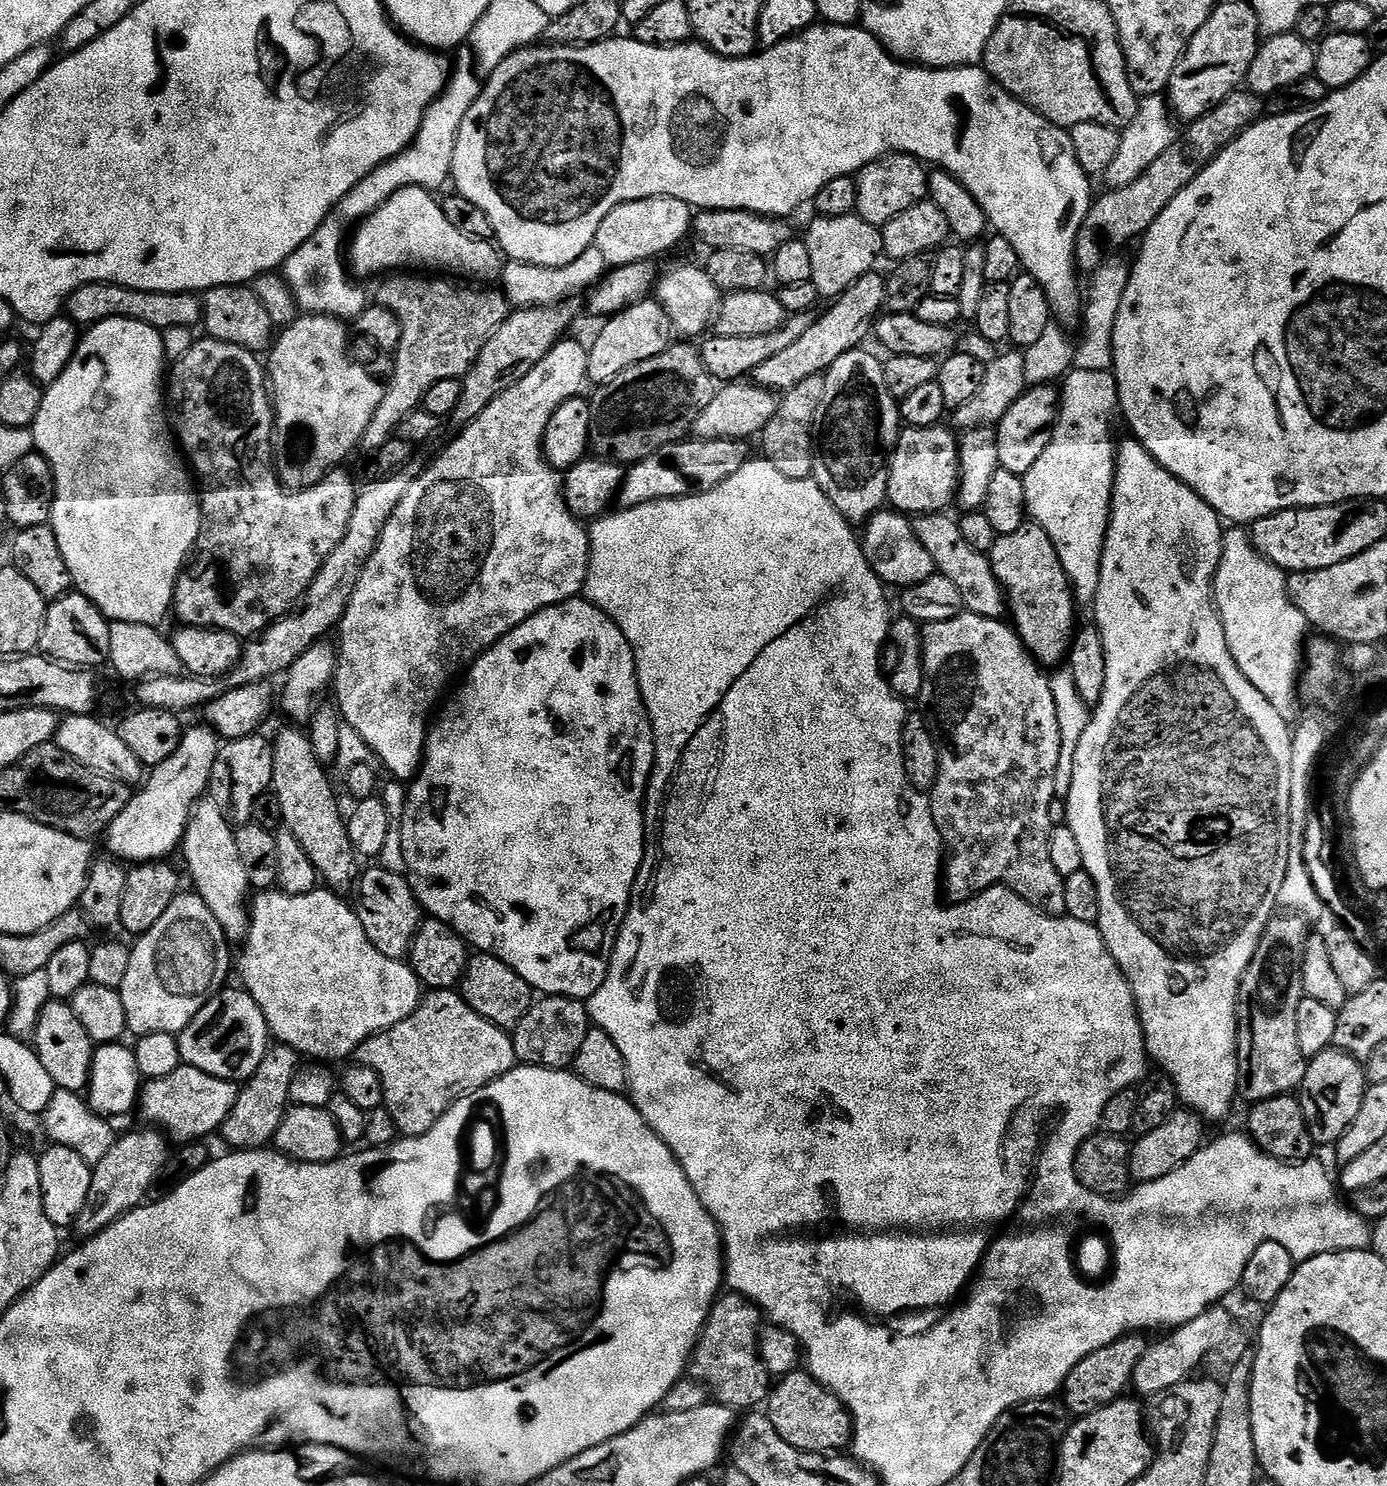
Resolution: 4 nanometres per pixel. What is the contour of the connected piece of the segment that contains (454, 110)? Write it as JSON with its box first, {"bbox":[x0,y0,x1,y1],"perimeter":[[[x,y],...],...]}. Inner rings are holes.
{"bbox":[282,50,482,322],"perimeter":[[[460,50],[455,56],[456,73],[447,77],[443,92],[426,110],[422,126],[412,140],[412,145],[402,150],[394,159],[387,160],[370,174],[366,174],[366,178],[362,178],[362,182],[358,182],[358,186],[354,186],[354,190],[350,190],[346,198],[336,203],[334,210],[326,214],[322,226],[318,226],[318,230],[314,230],[314,234],[310,234],[310,238],[306,238],[306,242],[302,242],[302,246],[298,246],[298,250],[294,250],[294,254],[290,254],[290,258],[282,266],[283,278],[301,313],[334,316],[345,322],[355,321],[357,316],[361,316],[370,297],[358,285],[352,284],[353,277],[346,263],[346,233],[355,229],[357,223],[370,215],[379,204],[386,203],[390,197],[398,194],[398,190],[437,190],[436,188],[442,187],[447,180],[449,183],[456,163],[458,130],[466,114],[470,114],[470,106],[474,106],[474,102],[479,98],[482,87],[481,77],[476,77],[477,69],[474,67],[471,51]]]}

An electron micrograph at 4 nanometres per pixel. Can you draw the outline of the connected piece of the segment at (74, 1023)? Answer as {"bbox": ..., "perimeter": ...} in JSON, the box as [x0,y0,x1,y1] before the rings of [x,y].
{"bbox":[34,998,97,1093],"perimeter":[[[55,998],[48,1001],[38,1018],[34,1047],[38,1058],[42,1058],[46,1074],[50,1074],[59,1091],[83,1093],[87,1089],[97,1045],[93,1044],[90,1034],[86,1034],[82,1022],[78,1022],[78,1014],[74,1014],[71,1003]]]}

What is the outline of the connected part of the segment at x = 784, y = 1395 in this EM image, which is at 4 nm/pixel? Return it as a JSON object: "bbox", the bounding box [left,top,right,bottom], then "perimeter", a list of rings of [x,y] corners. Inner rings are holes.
{"bbox":[766,1370,852,1454],"perimeter":[[[795,1370],[786,1376],[779,1377],[778,1383],[768,1393],[766,1415],[774,1426],[774,1430],[778,1430],[780,1437],[790,1442],[790,1446],[803,1452],[832,1454],[837,1450],[847,1449],[852,1443],[852,1415],[829,1388],[822,1387],[804,1370]]]}

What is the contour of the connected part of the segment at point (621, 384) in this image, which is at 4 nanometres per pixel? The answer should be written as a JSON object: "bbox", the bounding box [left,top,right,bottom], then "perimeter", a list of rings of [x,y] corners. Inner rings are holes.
{"bbox":[588,342,718,466],"perimeter":[[[680,342],[673,343],[665,352],[658,354],[654,358],[646,358],[646,362],[638,362],[634,366],[630,366],[626,370],[622,370],[622,374],[618,374],[618,378],[614,378],[610,382],[599,385],[595,389],[596,393],[590,396],[592,409],[590,410],[590,438],[588,439],[591,451],[595,453],[601,460],[613,460],[615,464],[631,466],[650,458],[650,454],[654,454],[658,450],[662,450],[662,446],[667,444],[677,444],[678,441],[685,439],[695,429],[696,419],[698,414],[702,414],[702,410],[706,410],[706,406],[710,406],[710,398],[714,398],[714,394],[718,391],[717,381],[713,380],[712,376],[706,370],[704,359],[700,357],[700,348],[694,346],[691,348],[691,343]]]}

